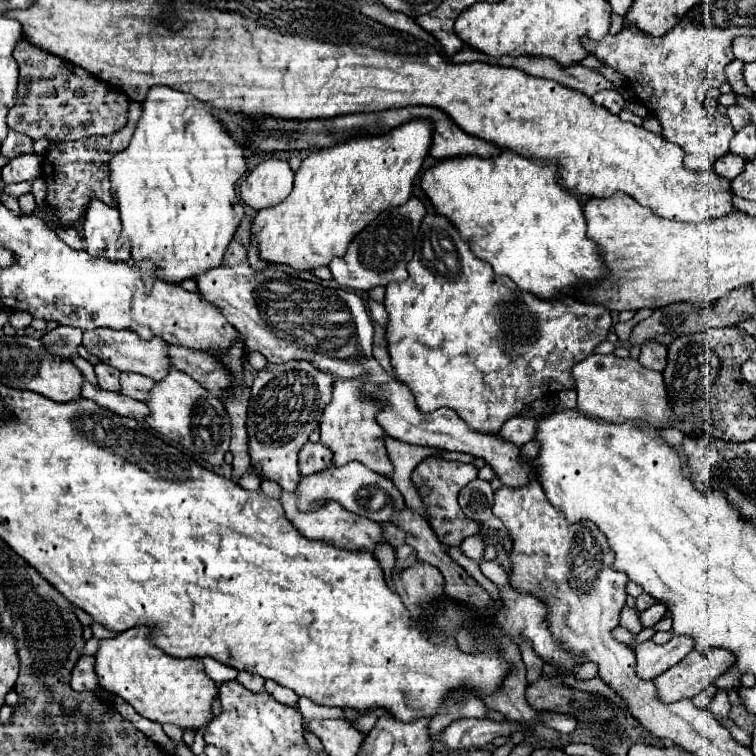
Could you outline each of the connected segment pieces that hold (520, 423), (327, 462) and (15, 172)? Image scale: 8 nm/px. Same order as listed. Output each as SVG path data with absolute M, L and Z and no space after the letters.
M511 417L497 435L503 441L511 441L513 445L521 447L521 445L525 445L533 439L535 431L537 431L535 419L531 419L531 417Z
M307 443L299 453L301 475L313 475L317 471L329 469L333 465L333 453L323 447L323 443Z
M37 153L17 155L15 159L9 159L5 167L1 167L1 179L5 183L31 181L41 175L41 163L43 163L43 157Z

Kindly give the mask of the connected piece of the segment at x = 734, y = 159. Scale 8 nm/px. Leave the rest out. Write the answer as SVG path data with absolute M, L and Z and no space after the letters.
M727 153L725 157L721 157L717 163L715 163L715 173L725 177L725 179L735 179L745 167L745 159L741 159L739 155L733 155L733 153Z

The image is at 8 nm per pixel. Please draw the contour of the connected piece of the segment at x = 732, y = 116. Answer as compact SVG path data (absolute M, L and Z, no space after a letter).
M731 105L731 107L727 109L727 117L729 117L729 121L731 121L731 125L733 125L735 131L739 131L739 129L745 127L747 123L751 123L751 119L749 119L749 111L741 109L739 105Z

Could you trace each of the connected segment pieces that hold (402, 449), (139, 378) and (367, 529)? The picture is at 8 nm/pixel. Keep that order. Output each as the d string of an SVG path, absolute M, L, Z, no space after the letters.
M387 437L387 451L389 457L395 465L395 471L391 475L393 483L397 485L397 489L401 491L401 495L405 497L405 503L409 509L421 513L421 517L427 519L427 511L425 505L421 501L421 497L417 495L415 485L411 483L411 473L413 469L421 463L421 459L429 456L440 456L449 461L457 461L461 463L473 463L472 455L460 452L450 452L443 449L435 449L431 447L417 447L417 445L407 445L401 441L395 441L391 437Z
M123 371L119 377L121 377L121 393L125 393L133 399L139 399L139 401L145 401L147 391L155 385L153 379L145 377L145 375L139 375L139 373Z
M281 491L281 505L285 509L287 519L297 527L297 531L301 531L301 535L309 537L309 539L317 539L317 541L329 541L335 543L339 547L347 547L347 549L367 549L373 551L373 545L383 541L381 535L381 525L375 521L369 521L365 517L353 515L351 511L345 511L337 501L317 501L313 503L311 511L303 513L297 507L297 493L295 491Z

